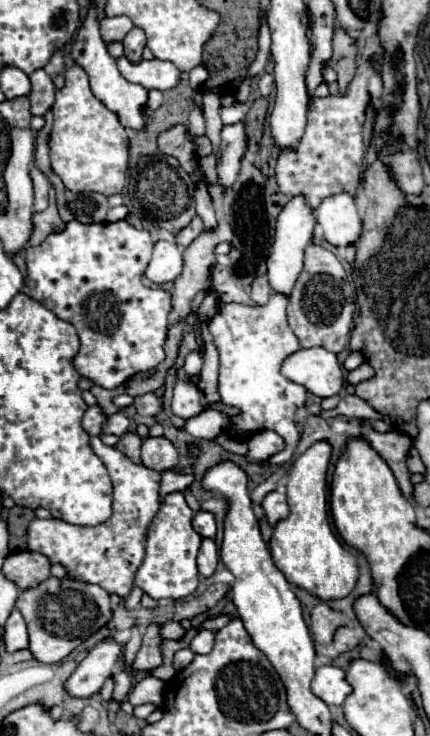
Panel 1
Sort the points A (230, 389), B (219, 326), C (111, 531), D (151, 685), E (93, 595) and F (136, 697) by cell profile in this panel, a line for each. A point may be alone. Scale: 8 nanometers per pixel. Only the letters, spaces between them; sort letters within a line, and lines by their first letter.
A B
C
D F
E

